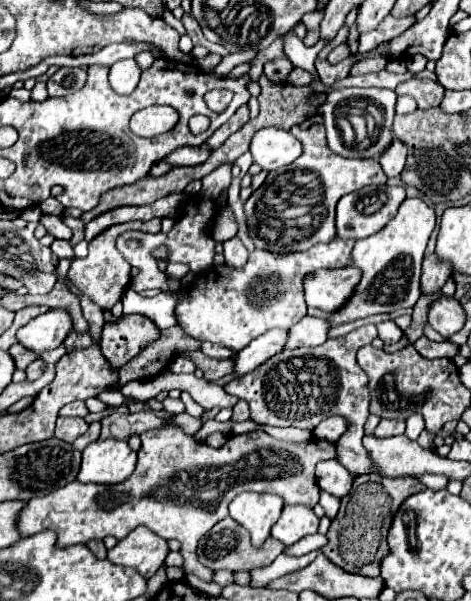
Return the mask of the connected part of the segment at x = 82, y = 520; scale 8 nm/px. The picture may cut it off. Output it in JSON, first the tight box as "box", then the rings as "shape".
{"box":[17,425,335,583],"shape":[[[167,425],[167,429],[141,433],[141,449],[137,459],[135,473],[123,485],[83,485],[79,481],[71,481],[65,487],[51,491],[45,497],[35,497],[25,503],[25,507],[17,515],[17,531],[21,537],[35,535],[39,531],[55,531],[57,547],[69,547],[77,543],[87,543],[91,539],[103,539],[113,535],[117,539],[127,537],[135,527],[145,525],[153,533],[159,533],[163,539],[177,539],[181,543],[183,555],[183,571],[193,573],[199,579],[211,583],[213,571],[197,561],[197,543],[199,539],[221,519],[225,519],[227,505],[231,499],[243,491],[259,491],[259,493],[275,493],[283,497],[285,505],[305,505],[313,507],[319,501],[319,487],[315,485],[315,465],[323,459],[335,457],[335,445],[327,441],[309,441],[307,445],[293,445],[273,439],[265,431],[251,431],[245,435],[231,437],[223,447],[215,449],[207,443],[193,441],[191,435],[185,435],[181,429]]]}

